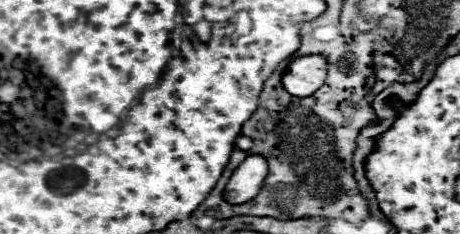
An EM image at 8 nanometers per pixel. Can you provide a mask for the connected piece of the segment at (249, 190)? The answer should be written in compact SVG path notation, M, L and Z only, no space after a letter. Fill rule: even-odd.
M248 155L232 173L226 189L224 199L228 203L246 203L252 201L254 195L260 191L260 183L264 183L268 175L268 163L262 155Z

